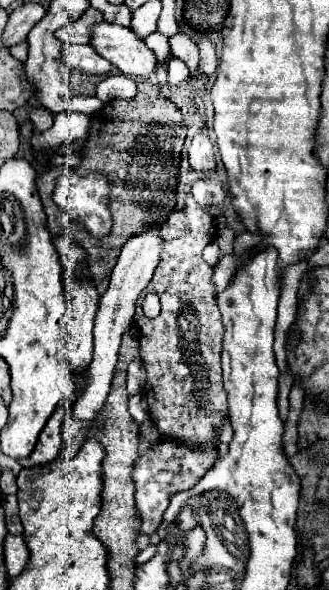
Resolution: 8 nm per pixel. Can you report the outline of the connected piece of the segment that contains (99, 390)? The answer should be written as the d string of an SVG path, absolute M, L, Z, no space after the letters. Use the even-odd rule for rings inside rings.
M149 227L143 233L131 237L123 245L121 255L117 259L117 265L113 267L109 289L99 299L99 311L97 311L97 317L95 317L95 331L93 331L95 349L93 349L93 361L89 363L89 369L87 369L87 387L73 407L73 419L67 425L63 425L63 447L73 451L73 453L83 445L87 429L91 427L99 409L103 407L107 393L111 389L111 377L113 377L113 369L115 369L115 363L117 363L117 351L121 347L121 337L129 329L131 319L135 315L137 297L147 287L147 283L153 277L153 271L157 267L161 243L163 243L161 237L159 237L159 231L161 231L161 227Z

